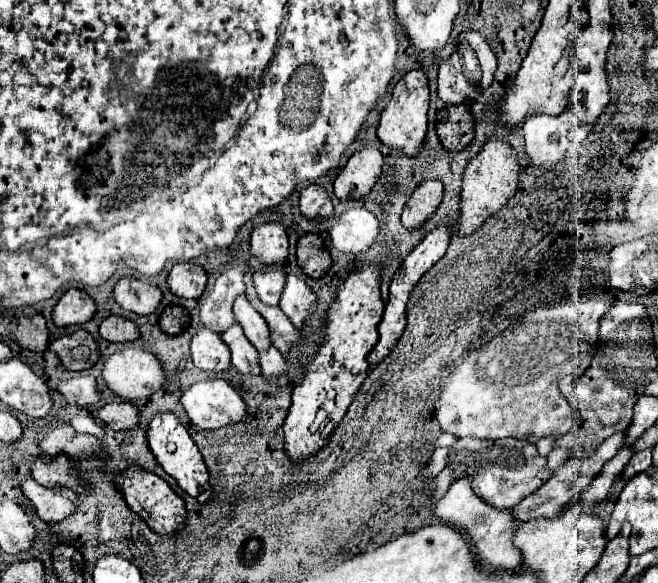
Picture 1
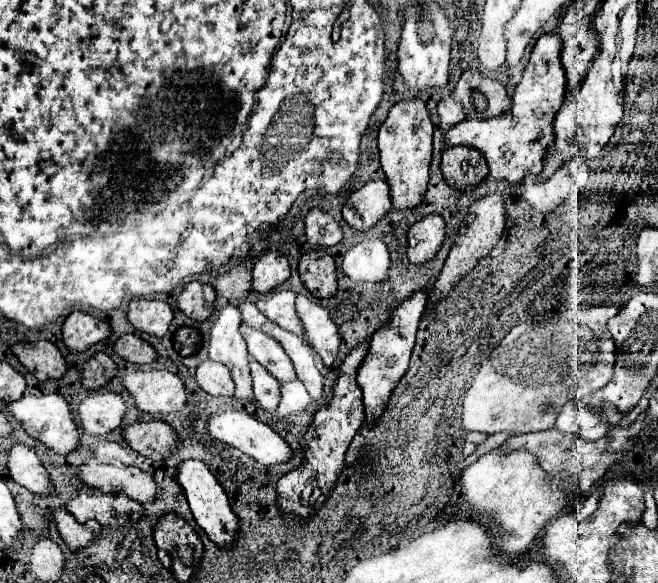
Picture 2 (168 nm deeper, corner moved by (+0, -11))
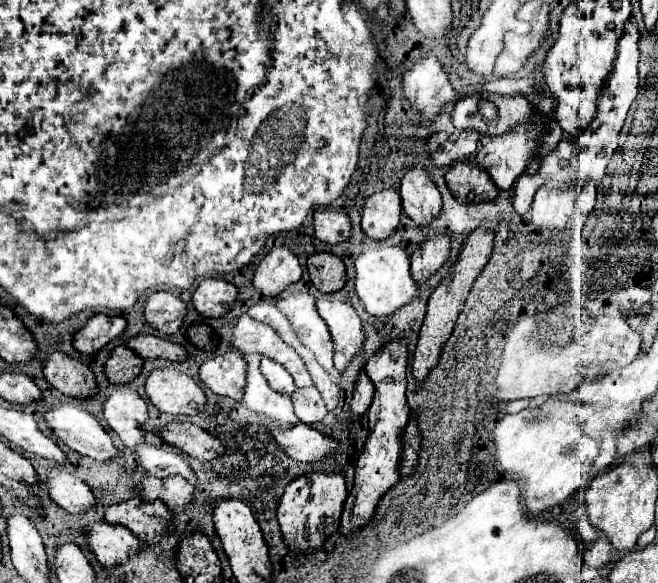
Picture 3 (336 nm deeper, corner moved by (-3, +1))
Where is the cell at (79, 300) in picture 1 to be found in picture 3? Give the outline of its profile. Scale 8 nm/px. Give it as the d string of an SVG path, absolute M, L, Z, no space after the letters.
M95 314L91 316L73 336L73 346L83 354L93 354L101 350L107 342L121 336L127 322L123 316L105 316Z

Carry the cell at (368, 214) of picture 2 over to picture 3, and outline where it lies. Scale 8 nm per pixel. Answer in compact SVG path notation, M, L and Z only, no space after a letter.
M383 188L371 194L361 210L361 228L369 238L391 236L399 226L401 198L395 188Z

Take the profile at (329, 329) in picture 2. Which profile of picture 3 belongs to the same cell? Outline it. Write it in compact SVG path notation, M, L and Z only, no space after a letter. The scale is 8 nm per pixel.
M317 296L315 300L319 316L325 320L331 338L333 338L333 360L339 372L345 370L347 362L359 352L365 336L361 328L361 320L355 308L337 298Z

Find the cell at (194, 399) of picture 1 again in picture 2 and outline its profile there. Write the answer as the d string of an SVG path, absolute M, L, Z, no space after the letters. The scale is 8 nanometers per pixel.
M224 410L224 412L218 412L214 414L210 420L208 420L208 430L210 434L218 440L218 442L224 442L224 444L230 444L238 450L242 450L244 454L252 456L254 460L258 460L260 464L264 466L270 466L270 464L282 464L282 462L288 462L292 458L292 448L286 444L286 440L276 434L270 426L258 422L254 416L248 416L240 410Z

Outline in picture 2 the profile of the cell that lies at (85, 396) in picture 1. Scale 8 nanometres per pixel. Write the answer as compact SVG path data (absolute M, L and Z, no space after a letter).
M90 392L90 396L78 406L82 426L88 434L110 434L114 432L126 414L126 404L120 394L112 392Z

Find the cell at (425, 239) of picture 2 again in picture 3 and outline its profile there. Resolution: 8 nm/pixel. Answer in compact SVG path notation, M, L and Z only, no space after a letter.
M435 232L431 238L421 242L411 254L411 276L415 282L425 282L433 272L437 272L449 256L449 236L445 232Z

